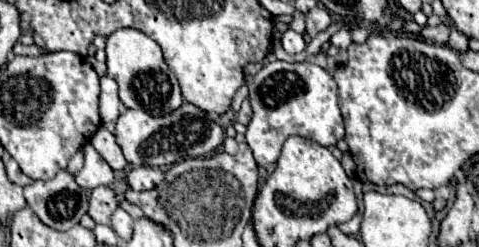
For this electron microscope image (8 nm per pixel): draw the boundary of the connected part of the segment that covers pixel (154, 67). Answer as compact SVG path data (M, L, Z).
M119 29L107 37L107 77L119 85L119 99L129 109L143 109L151 115L165 115L175 111L181 103L181 89L177 77L163 61L161 47L143 31Z

